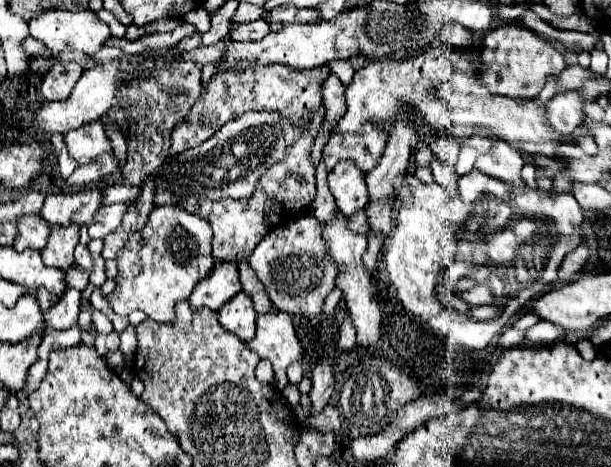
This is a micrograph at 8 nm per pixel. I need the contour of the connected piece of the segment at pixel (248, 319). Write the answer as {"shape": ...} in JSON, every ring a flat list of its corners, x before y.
{"shape":[[238,292,234,298,230,298,220,310,218,310,220,324,234,332,242,342,248,342,254,338,256,332,256,312,250,302,250,298,244,292]]}

